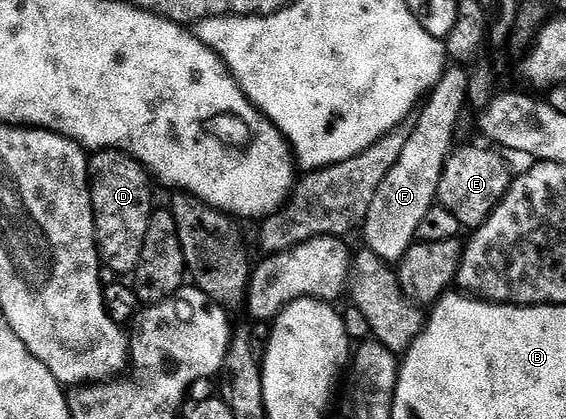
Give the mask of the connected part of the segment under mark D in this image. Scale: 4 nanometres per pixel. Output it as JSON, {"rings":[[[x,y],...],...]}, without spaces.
{"rings":[[[115,149],[98,150],[90,156],[89,176],[93,191],[93,214],[97,228],[97,254],[101,257],[101,264],[113,273],[132,274],[139,263],[139,255],[143,251],[143,239],[147,235],[149,217],[154,211],[153,193],[149,190],[151,175],[148,170],[124,151]]]}

